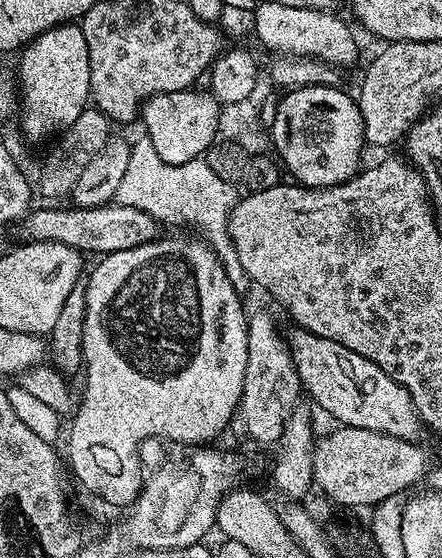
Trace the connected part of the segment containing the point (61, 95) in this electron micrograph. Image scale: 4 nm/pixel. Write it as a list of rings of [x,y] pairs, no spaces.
[[[67,23],[44,31],[35,41],[21,50],[22,62],[18,65],[16,85],[20,90],[20,117],[22,113],[22,133],[30,141],[42,141],[66,132],[66,128],[88,108],[90,101],[90,68],[88,67],[88,43],[84,43],[81,24]]]

